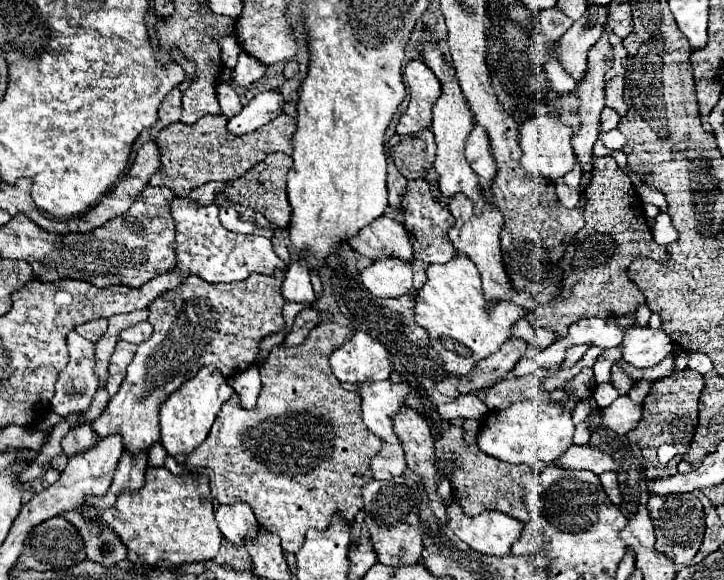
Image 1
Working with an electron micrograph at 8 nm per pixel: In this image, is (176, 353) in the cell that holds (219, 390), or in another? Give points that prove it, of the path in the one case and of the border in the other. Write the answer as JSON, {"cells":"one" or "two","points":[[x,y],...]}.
{"cells":"two","points":[[161,442],[160,410],[162,404],[170,397],[172,392],[178,390],[184,382],[194,378],[204,366],[220,371],[227,379]]}

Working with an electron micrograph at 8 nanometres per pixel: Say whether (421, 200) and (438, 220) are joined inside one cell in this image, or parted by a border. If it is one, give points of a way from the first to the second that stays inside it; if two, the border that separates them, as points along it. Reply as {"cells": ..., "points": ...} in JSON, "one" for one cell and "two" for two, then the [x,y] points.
{"cells":"one","points":[[433,209]]}

